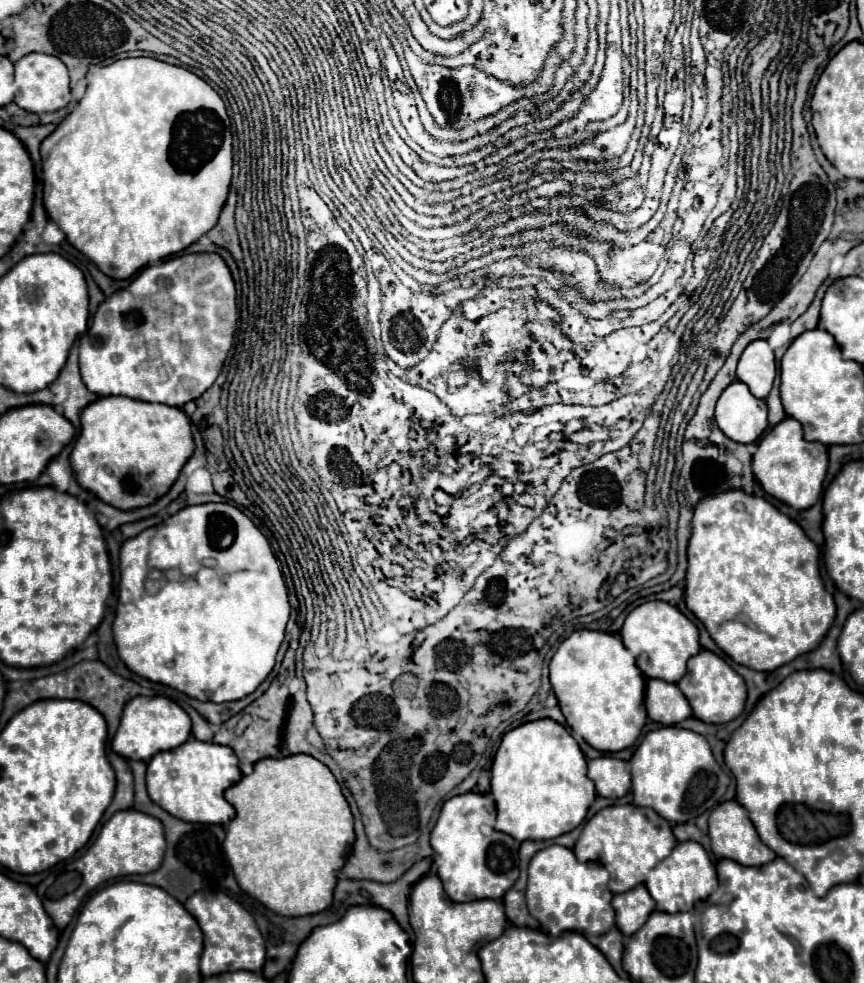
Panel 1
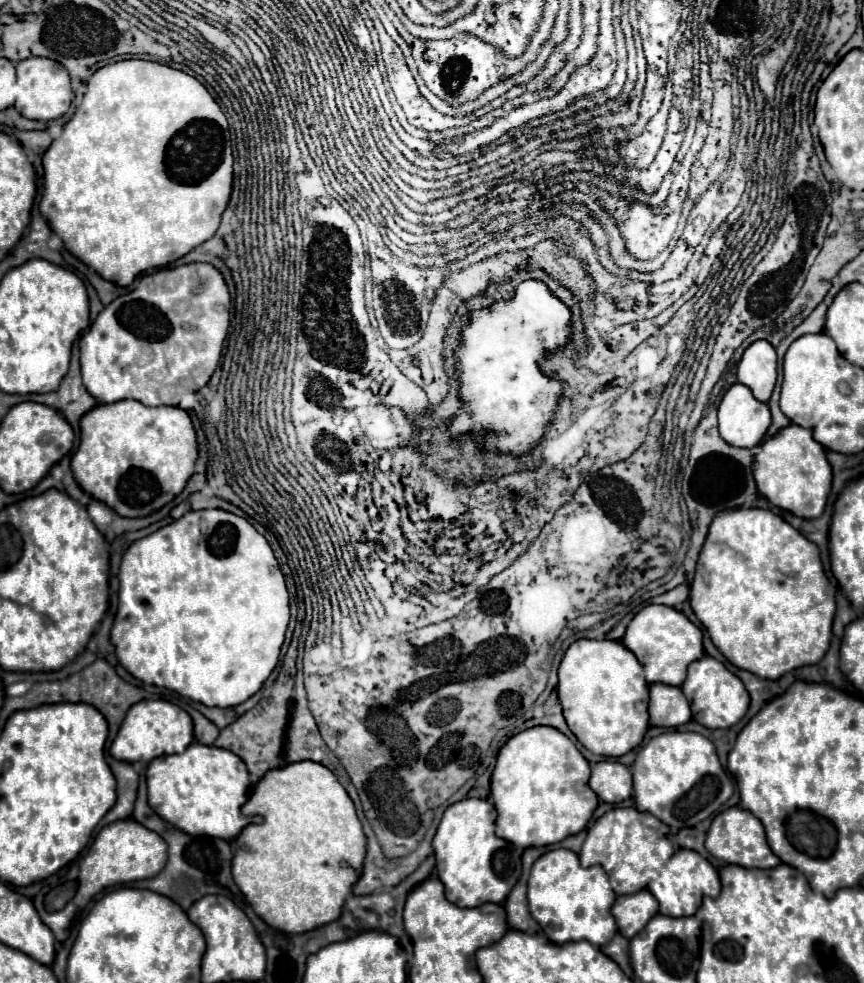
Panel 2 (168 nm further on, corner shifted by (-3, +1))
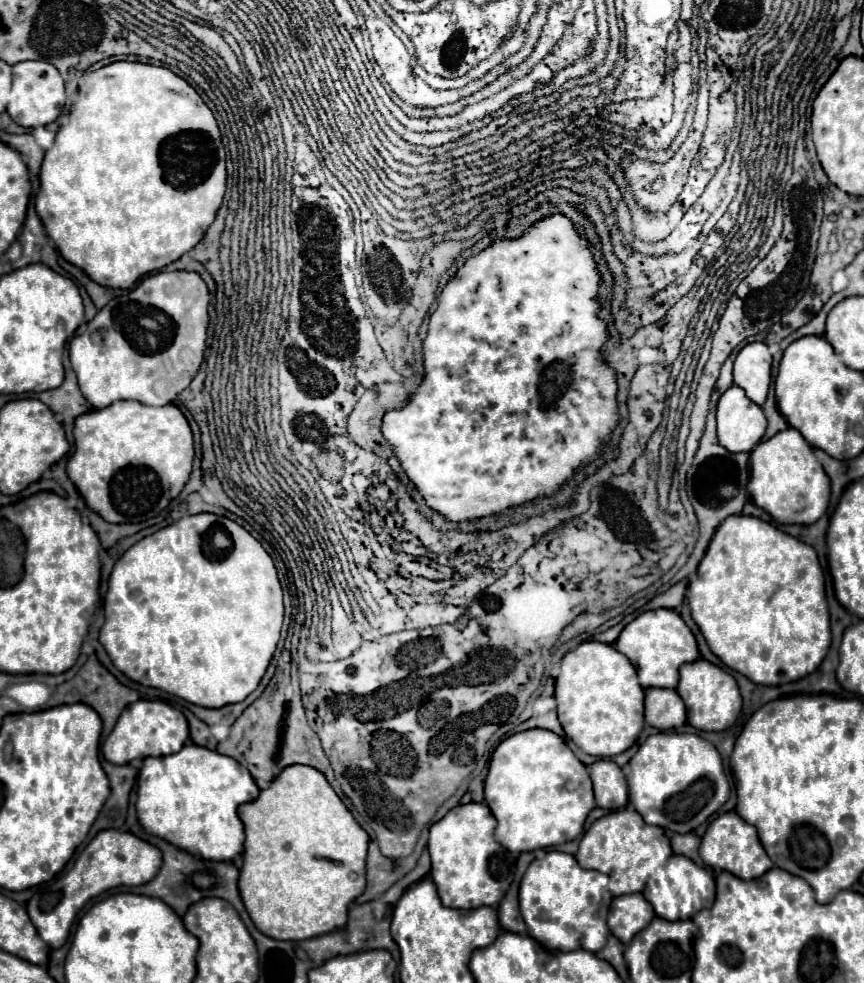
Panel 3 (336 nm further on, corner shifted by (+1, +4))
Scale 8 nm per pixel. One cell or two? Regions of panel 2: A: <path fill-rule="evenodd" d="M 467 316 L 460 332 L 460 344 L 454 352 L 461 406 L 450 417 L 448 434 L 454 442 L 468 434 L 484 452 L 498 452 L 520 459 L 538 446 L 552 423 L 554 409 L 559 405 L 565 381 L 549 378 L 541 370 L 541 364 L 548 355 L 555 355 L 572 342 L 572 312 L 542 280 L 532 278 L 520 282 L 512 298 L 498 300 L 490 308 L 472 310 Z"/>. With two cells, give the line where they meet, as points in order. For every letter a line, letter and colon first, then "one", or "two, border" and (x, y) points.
A: one

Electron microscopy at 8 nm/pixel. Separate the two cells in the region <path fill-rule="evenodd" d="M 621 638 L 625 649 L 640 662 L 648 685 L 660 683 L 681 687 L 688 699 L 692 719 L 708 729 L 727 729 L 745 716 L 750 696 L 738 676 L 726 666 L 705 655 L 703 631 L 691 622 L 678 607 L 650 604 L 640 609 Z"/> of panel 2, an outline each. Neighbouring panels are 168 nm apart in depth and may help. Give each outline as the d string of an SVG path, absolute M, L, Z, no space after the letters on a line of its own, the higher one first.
M650 604L640 609L621 638L625 649L640 662L648 685L660 683L681 687L687 678L690 663L705 656L703 631L691 622L678 607Z
M705 655L688 665L687 678L684 679L681 690L688 699L692 719L712 730L727 729L736 725L745 716L751 702L740 678L710 655Z

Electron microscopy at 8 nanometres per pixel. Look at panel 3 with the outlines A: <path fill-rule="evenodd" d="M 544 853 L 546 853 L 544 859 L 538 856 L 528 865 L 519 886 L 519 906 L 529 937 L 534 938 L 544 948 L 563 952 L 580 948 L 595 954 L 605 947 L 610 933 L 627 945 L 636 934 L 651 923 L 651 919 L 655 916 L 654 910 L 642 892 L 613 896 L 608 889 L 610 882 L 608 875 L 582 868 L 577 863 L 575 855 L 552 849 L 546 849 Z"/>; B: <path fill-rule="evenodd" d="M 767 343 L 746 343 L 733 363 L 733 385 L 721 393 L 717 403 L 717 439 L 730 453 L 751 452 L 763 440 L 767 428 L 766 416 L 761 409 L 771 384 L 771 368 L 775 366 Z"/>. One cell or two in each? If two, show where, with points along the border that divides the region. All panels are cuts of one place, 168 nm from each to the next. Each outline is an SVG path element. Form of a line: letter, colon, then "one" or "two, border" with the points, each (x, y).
A: two, border (613, 896), (608, 904), (606, 914), (606, 923), (610, 932)
B: two, border (734, 384), (739, 386), (751, 400), (761, 405)

